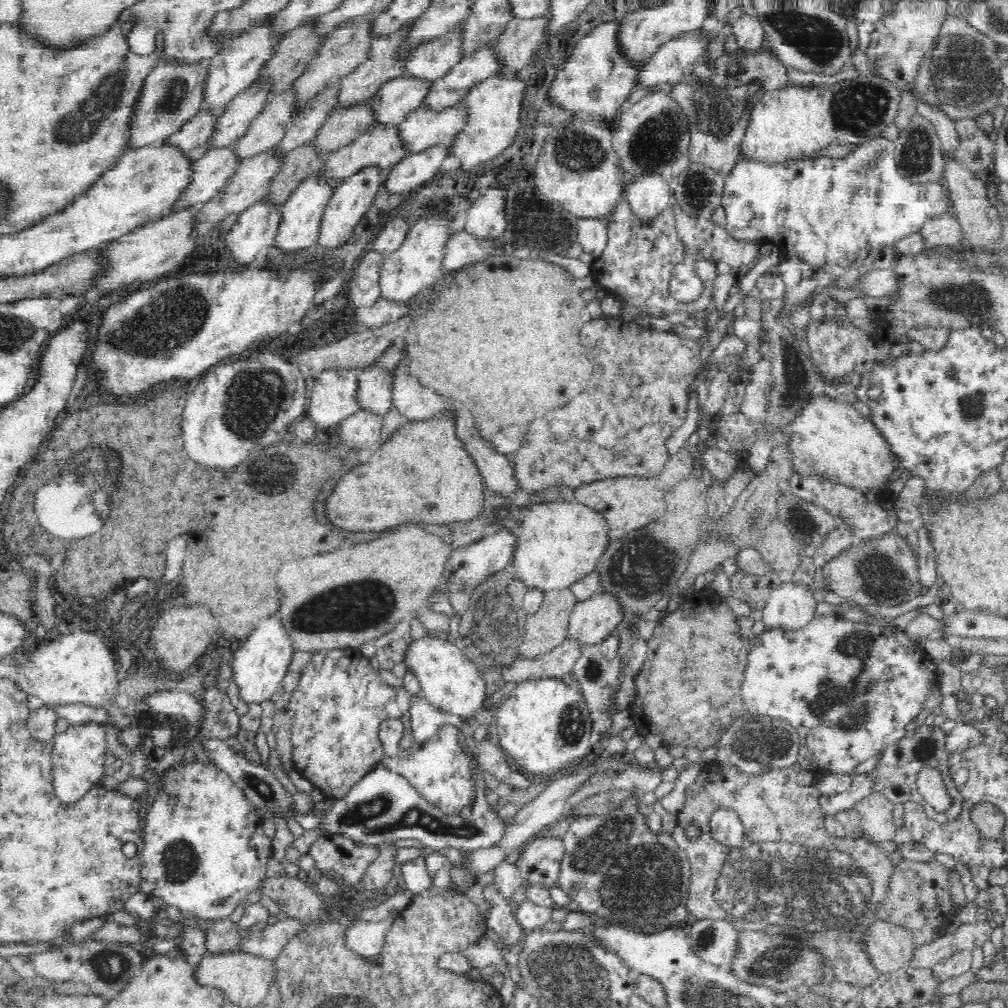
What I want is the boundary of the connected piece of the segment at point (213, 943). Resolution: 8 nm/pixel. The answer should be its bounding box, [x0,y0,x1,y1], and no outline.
[204,919,243,954]

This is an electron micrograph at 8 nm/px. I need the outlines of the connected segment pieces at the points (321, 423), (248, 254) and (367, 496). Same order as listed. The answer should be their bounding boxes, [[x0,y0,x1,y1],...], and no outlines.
[[308,369,363,428],[224,199,283,262],[328,410,486,530]]

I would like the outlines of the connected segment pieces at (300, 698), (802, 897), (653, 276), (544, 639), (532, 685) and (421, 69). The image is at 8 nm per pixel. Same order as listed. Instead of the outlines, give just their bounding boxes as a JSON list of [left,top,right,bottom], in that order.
[[286,649,414,799],[672,760,893,1005],[591,196,687,318],[516,588,576,659],[496,678,594,776],[406,20,464,80]]

